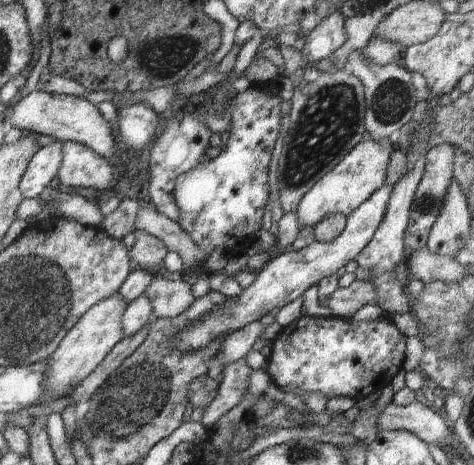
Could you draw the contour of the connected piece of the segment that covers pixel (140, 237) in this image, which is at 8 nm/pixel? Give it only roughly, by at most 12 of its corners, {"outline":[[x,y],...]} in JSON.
{"outline":[[134,230],[129,257],[140,268],[163,262],[169,250],[155,236]]}

